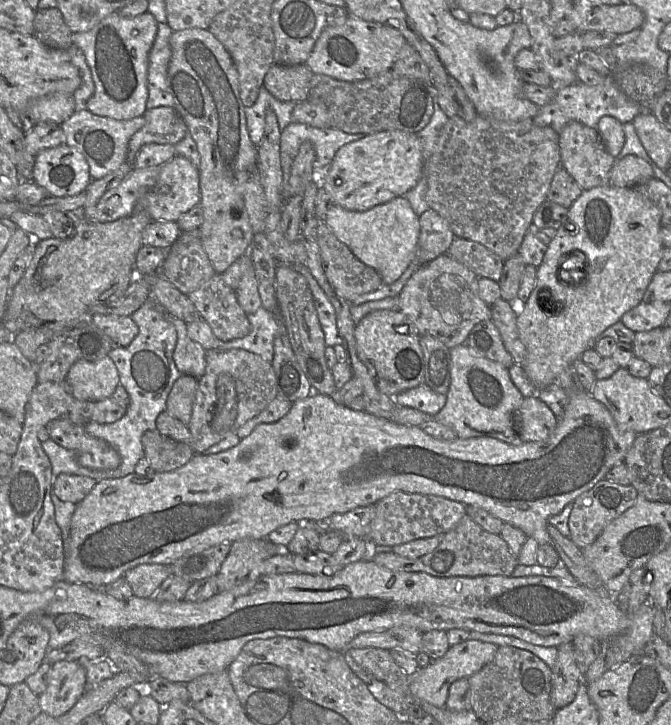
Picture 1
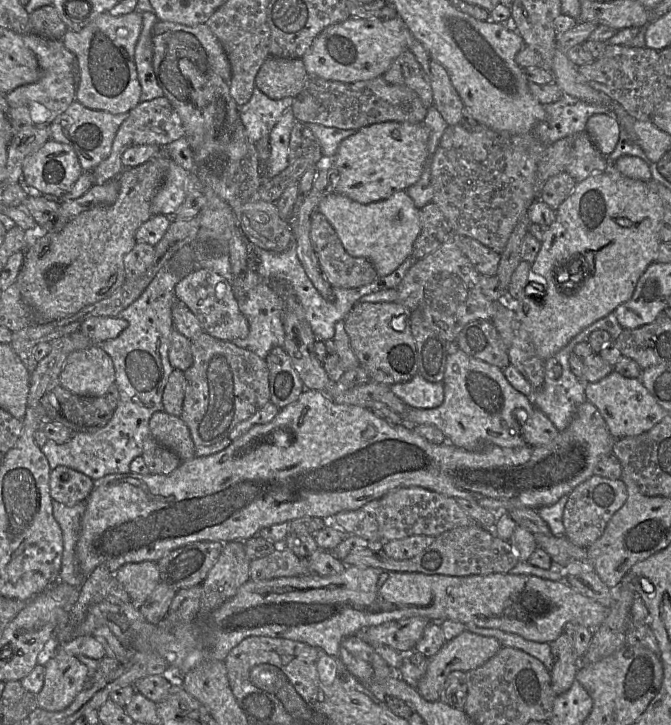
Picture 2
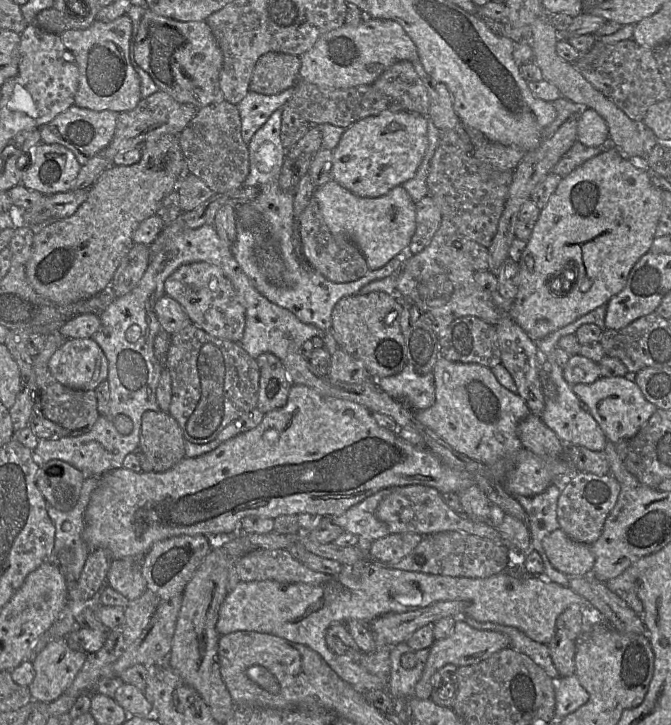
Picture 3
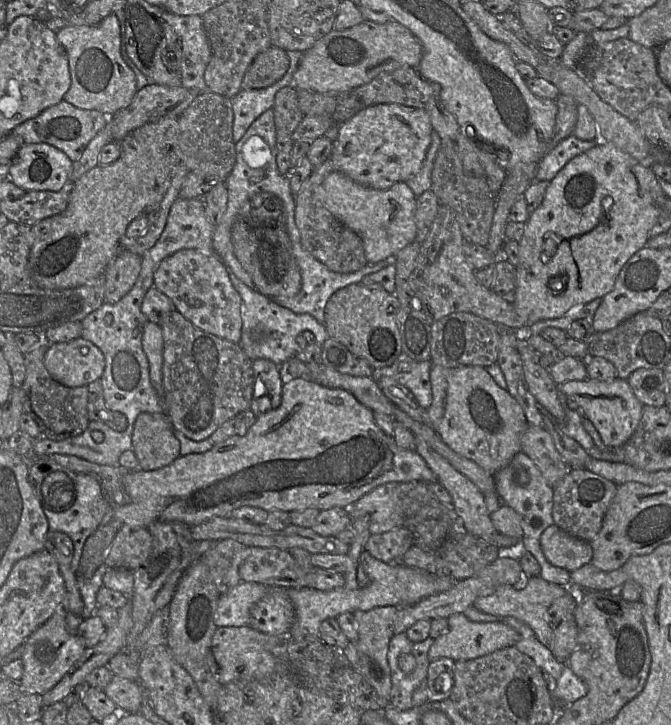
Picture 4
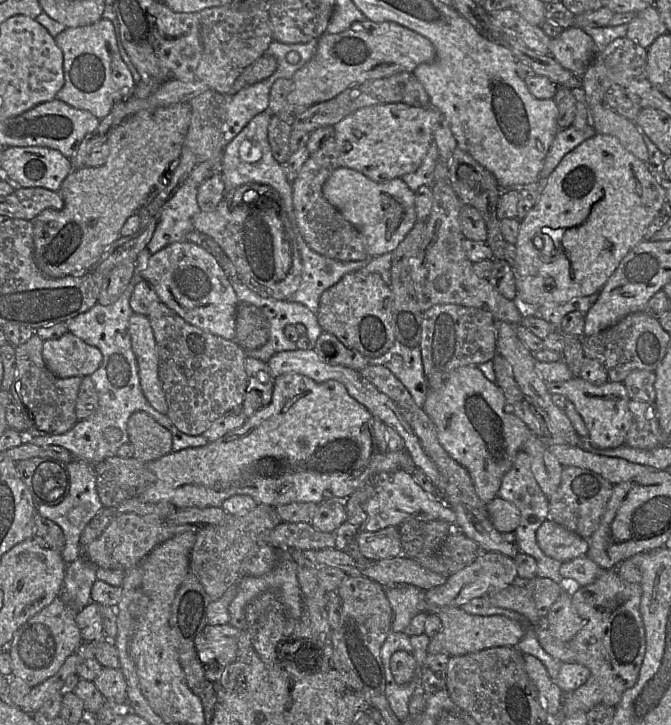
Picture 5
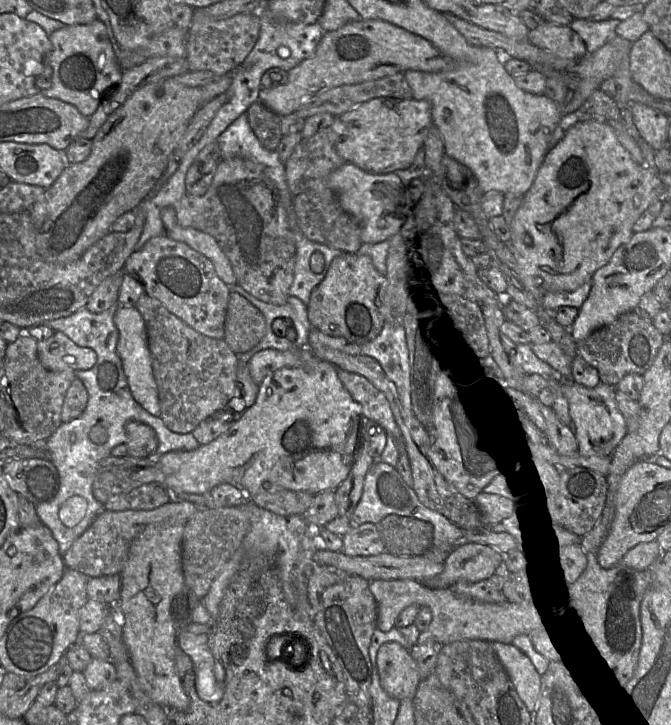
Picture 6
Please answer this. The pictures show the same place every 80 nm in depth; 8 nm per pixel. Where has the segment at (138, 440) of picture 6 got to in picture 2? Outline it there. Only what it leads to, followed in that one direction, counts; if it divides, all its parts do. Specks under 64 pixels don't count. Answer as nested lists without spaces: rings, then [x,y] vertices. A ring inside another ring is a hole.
[[[155,412],[149,420],[150,436],[160,445],[176,453],[182,461],[195,457],[190,432],[180,417]]]

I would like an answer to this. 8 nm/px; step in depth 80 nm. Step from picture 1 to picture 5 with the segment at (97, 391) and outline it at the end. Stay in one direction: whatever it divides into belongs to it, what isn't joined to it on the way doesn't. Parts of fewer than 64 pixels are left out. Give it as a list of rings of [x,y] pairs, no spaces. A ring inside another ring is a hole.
[[[70,332],[42,344],[42,358],[47,369],[58,378],[89,377],[100,366],[102,354],[94,346]]]

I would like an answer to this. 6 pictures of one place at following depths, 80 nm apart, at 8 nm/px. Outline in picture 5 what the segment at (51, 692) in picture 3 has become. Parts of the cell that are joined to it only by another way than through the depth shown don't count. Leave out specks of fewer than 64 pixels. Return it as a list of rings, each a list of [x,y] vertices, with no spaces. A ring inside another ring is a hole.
[[[57,597],[21,625],[5,649],[10,658],[11,677],[21,679],[30,687],[34,687],[55,675],[83,641],[76,623],[76,614]]]

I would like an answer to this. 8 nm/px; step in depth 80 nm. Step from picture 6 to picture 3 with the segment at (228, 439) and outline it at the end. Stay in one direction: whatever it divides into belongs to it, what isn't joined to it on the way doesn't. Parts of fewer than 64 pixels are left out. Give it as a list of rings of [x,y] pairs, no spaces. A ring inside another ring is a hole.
[[[293,384],[289,390],[287,402],[282,408],[266,413],[258,426],[222,442],[217,448],[208,453],[198,457],[185,457],[172,468],[161,473],[143,471],[137,473],[120,468],[110,470],[98,477],[97,487],[91,493],[88,506],[84,512],[85,528],[83,539],[90,550],[105,549],[109,552],[113,560],[138,559],[143,558],[156,542],[173,536],[201,534],[219,542],[221,539],[236,535],[240,530],[241,520],[247,516],[271,519],[275,519],[281,515],[299,515],[304,513],[327,517],[339,516],[352,506],[380,490],[412,484],[430,486],[443,494],[447,492],[459,493],[475,484],[475,481],[469,473],[444,463],[429,449],[416,447],[399,437],[397,432],[391,432],[379,426],[373,418],[372,412],[364,406],[350,400],[325,397],[312,387]]]

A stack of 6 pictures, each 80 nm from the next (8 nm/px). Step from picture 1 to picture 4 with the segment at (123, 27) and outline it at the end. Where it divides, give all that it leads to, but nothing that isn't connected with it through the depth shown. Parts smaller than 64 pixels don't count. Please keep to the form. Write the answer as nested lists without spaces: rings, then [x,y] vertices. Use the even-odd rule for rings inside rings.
[[[115,14],[108,15],[95,25],[66,25],[55,33],[67,52],[71,74],[71,85],[64,96],[65,101],[77,108],[96,110],[106,116],[112,116],[130,105],[138,91],[137,80],[122,58],[121,28]]]

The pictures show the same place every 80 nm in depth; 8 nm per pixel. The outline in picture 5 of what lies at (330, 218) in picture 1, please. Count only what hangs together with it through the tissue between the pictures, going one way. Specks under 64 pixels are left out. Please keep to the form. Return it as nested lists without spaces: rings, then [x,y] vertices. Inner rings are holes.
[[[339,166],[322,186],[326,200],[361,234],[369,256],[392,253],[417,221],[415,193],[401,178],[384,183],[372,181],[351,168]]]

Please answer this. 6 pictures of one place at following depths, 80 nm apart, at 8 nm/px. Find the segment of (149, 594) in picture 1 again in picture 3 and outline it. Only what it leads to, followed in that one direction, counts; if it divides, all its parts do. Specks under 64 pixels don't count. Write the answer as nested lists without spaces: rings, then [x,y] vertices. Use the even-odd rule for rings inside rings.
[[[138,559],[113,560],[107,575],[107,585],[125,596],[129,601],[147,591]]]

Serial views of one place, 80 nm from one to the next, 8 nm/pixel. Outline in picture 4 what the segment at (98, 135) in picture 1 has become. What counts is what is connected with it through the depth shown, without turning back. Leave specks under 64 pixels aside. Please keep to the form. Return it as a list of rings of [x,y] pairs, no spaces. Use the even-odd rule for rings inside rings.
[[[62,100],[36,117],[21,123],[11,134],[21,137],[25,144],[50,144],[63,151],[72,162],[75,162],[80,159],[88,143],[106,126],[108,118],[109,116],[99,111],[80,109]]]

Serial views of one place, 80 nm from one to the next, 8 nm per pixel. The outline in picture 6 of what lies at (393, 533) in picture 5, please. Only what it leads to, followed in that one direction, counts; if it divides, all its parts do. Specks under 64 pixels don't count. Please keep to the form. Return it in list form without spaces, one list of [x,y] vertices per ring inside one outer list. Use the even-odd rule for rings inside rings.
[[[373,523],[352,526],[342,539],[342,552],[347,556],[375,556],[386,552],[381,535]]]

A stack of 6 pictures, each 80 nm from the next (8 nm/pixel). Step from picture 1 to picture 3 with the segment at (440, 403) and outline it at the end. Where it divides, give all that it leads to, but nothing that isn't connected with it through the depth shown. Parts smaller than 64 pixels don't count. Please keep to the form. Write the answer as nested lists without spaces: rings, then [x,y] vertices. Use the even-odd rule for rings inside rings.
[[[410,364],[396,375],[372,380],[388,395],[402,400],[414,411],[426,410],[435,403],[433,374],[420,374]]]

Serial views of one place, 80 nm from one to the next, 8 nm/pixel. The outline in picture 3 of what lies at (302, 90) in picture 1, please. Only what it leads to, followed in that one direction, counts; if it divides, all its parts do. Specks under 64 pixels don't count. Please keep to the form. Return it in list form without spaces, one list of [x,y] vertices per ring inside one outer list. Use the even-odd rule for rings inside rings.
[[[269,51],[256,62],[249,89],[263,95],[275,95],[294,88],[300,81],[300,57]]]

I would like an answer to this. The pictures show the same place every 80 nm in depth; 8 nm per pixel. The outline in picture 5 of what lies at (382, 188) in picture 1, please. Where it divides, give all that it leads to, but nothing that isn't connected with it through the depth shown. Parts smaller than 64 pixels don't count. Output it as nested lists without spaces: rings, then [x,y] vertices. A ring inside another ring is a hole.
[[[400,102],[370,105],[356,110],[333,126],[339,166],[356,170],[378,183],[415,172],[433,140],[433,129],[439,115],[439,110],[431,105],[416,107]]]

